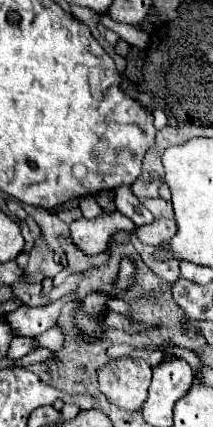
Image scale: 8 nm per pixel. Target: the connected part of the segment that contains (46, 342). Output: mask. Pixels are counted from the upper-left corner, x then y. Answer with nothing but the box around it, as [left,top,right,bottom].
[34,326,64,351]

